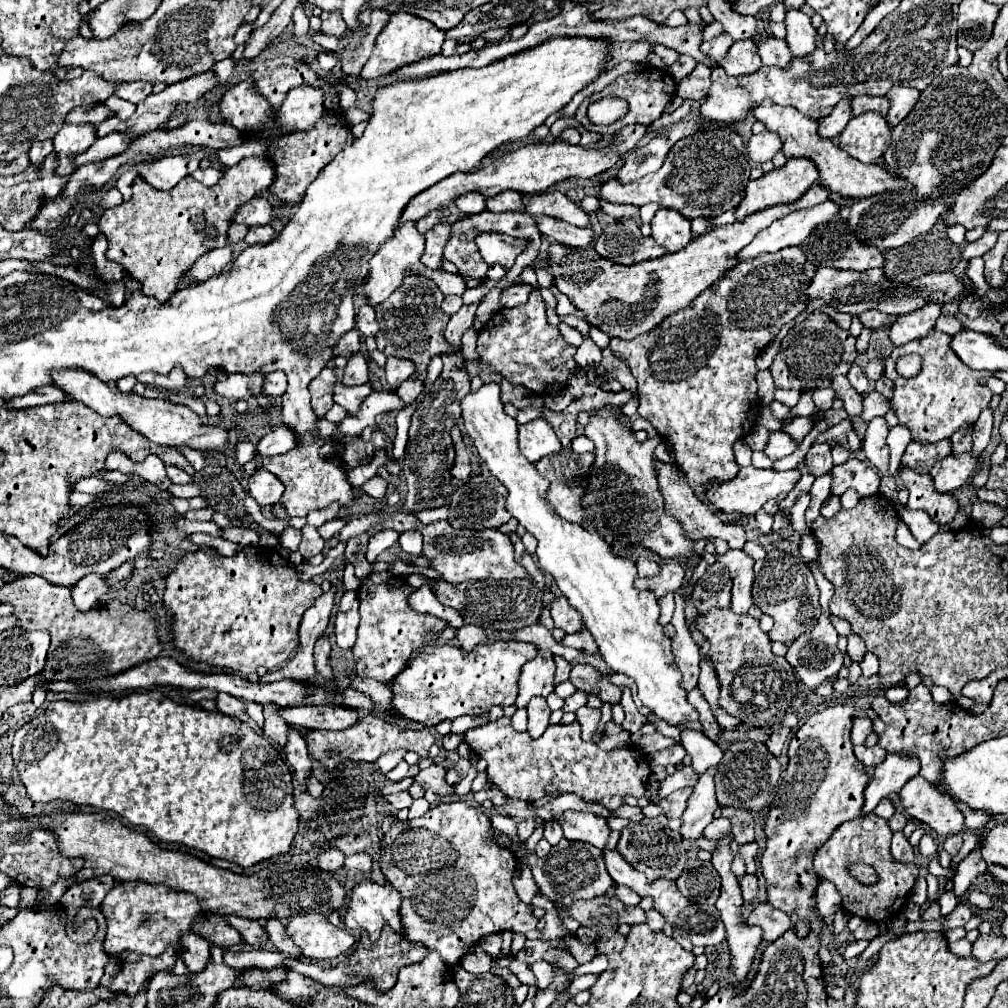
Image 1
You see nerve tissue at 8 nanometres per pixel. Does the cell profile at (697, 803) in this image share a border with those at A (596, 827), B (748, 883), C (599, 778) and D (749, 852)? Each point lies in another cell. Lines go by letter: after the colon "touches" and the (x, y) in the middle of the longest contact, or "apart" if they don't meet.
A: apart
B: apart
C: apart
D: apart

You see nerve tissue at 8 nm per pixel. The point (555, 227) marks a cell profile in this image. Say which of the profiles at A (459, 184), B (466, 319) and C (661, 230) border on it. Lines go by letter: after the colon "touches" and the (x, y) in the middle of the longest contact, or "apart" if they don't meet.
A: apart
B: apart
C: apart

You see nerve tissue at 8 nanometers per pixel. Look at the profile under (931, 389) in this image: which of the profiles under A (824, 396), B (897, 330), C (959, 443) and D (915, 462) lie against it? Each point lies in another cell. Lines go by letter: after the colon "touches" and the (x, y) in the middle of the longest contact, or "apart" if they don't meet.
A: apart
B: touches (914, 338)
C: touches (959, 429)
D: touches (929, 443)

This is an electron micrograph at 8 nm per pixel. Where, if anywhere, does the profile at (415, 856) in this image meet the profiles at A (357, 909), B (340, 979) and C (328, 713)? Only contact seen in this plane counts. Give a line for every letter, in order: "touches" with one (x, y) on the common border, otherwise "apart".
A: touches (400, 906)
B: touches (417, 942)
C: apart

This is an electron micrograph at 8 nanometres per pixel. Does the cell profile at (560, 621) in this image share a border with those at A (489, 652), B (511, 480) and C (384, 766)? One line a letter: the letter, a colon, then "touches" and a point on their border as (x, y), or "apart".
A: apart
B: touches (572, 607)
C: apart

